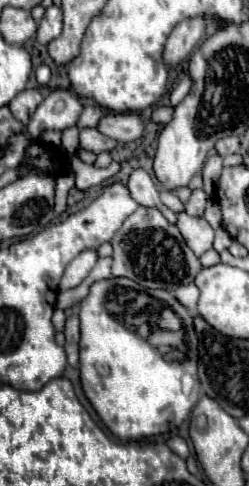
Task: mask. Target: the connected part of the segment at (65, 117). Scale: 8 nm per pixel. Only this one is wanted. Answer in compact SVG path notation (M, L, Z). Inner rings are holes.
M66 89L52 91L36 109L32 115L32 121L28 123L28 137L38 139L40 131L44 129L58 129L64 131L66 127L76 125L76 117L80 115L82 103L78 97L74 97Z

